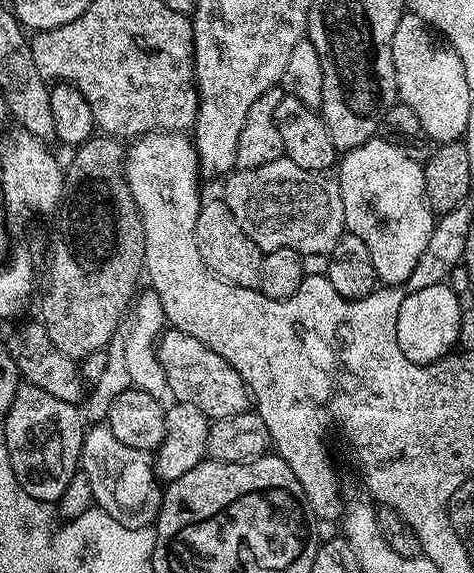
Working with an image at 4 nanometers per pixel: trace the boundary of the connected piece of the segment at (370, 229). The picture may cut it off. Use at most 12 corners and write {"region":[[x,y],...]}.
{"region":[[383,137],[348,150],[344,226],[406,284],[435,215],[423,165]]}

